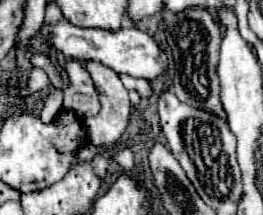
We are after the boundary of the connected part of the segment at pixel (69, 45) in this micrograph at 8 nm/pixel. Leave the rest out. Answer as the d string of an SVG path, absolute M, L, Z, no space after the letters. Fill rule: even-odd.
M60 20L56 24L42 24L42 28L34 34L32 42L46 42L52 48L60 50L66 58L80 60L82 64L94 60L104 64L106 68L112 68L118 74L128 74L132 78L154 80L156 76L164 74L164 70L168 68L166 54L158 48L154 38L134 26L122 28L120 32L100 32L96 28L76 28L74 24Z

